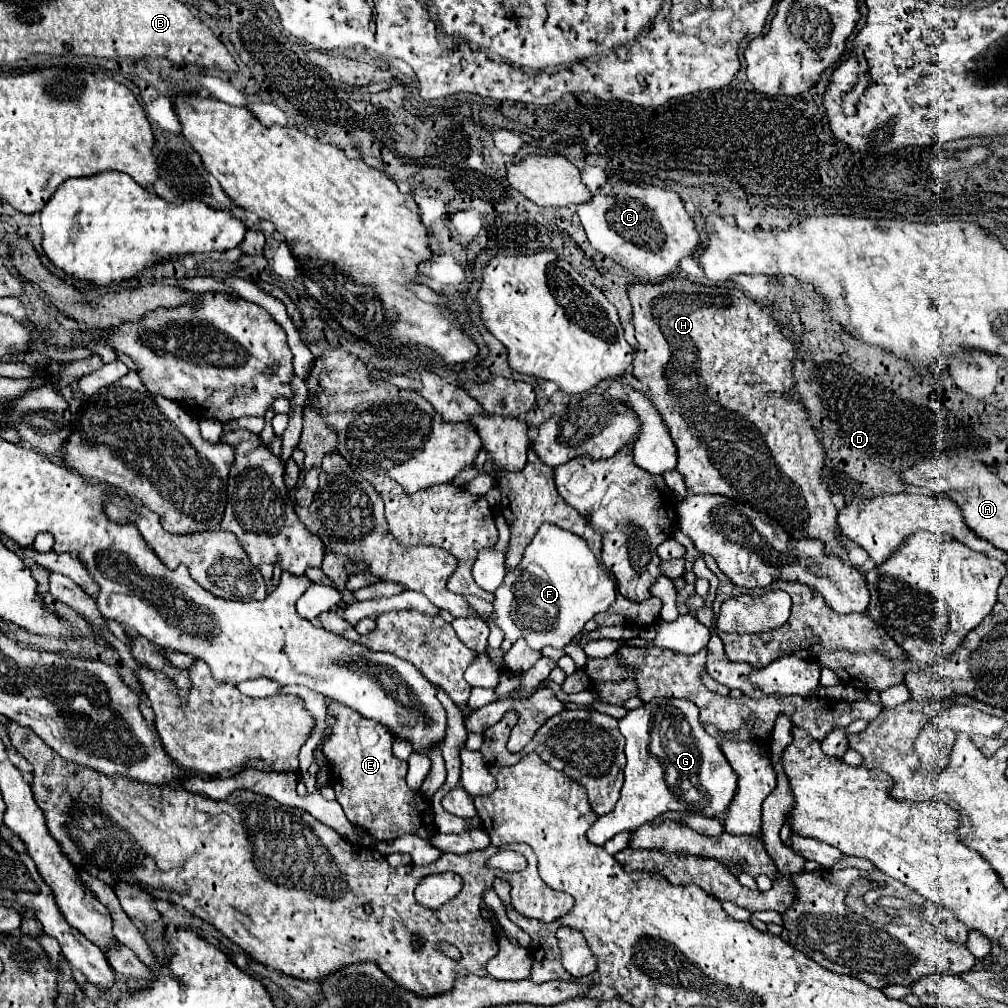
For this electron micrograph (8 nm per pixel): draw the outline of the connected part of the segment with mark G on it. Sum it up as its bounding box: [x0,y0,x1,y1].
[588,698,736,846]

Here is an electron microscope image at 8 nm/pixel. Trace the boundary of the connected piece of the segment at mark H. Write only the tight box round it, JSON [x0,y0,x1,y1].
[628,278,848,556]

